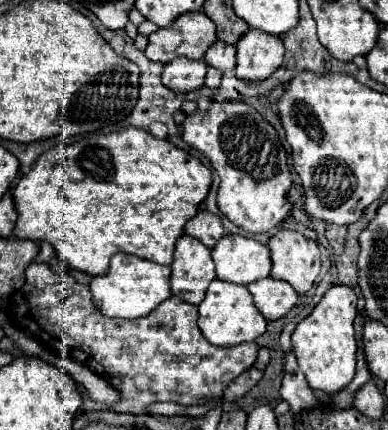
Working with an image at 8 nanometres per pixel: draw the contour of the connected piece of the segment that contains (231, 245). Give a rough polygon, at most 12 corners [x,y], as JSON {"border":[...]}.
{"border":[[225,235],[211,253],[221,281],[271,273],[269,247]]}

